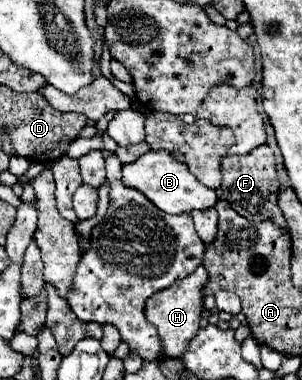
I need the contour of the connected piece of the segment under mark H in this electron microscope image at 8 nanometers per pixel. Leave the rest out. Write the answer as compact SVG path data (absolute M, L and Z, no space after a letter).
M200 265L190 277L176 281L172 287L162 289L154 293L144 307L146 319L158 329L158 337L162 341L162 353L164 357L180 357L184 349L188 349L190 339L196 337L198 333L198 323L200 323L200 313L202 313L202 295L200 289L208 281L206 269Z

